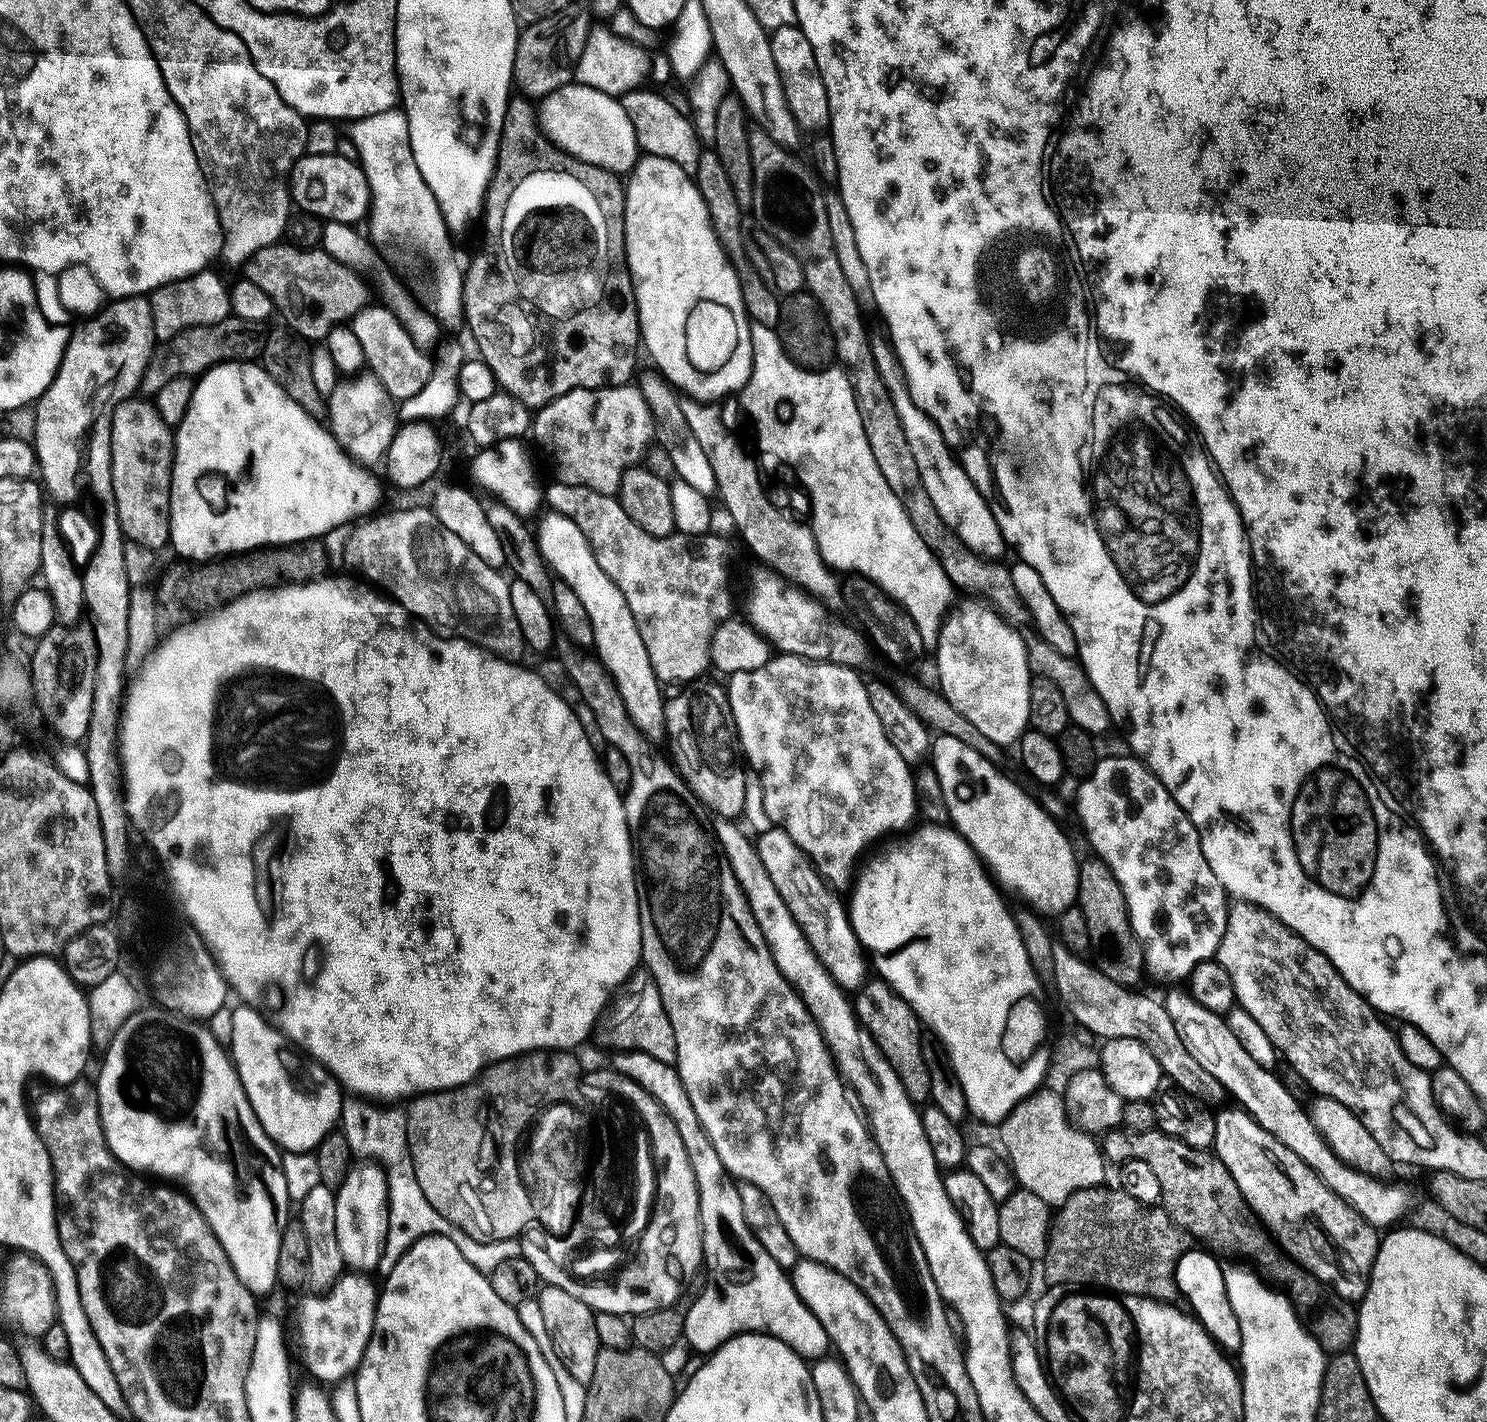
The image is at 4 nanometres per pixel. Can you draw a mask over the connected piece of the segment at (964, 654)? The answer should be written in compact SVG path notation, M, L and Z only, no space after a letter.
M957 607L940 628L934 649L940 675L939 691L959 715L973 723L991 742L1015 745L1029 727L1033 675L1028 671L1019 631L999 612L983 607Z

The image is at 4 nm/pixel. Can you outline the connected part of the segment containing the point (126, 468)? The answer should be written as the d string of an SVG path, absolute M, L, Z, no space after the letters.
M138 400L121 401L112 410L112 497L121 533L154 550L170 540L170 502L174 432L159 412L140 408Z

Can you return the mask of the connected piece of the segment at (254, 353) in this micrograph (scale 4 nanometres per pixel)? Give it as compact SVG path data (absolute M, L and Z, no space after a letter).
M229 315L227 320L214 326L194 326L182 334L163 341L153 351L148 369L139 386L141 393L154 394L162 390L166 382L174 382L174 378L187 376L199 378L219 364L234 364L237 362L252 362L258 356L258 326L254 322L246 322L246 318Z

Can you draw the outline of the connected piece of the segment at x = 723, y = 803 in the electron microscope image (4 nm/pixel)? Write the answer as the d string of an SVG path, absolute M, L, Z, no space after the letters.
M696 682L691 686L685 687L688 688L685 692L680 692L676 697L669 699L664 705L664 730L666 733L666 745L672 751L670 753L671 763L674 765L677 772L679 772L680 777L683 778L684 783L687 784L690 791L696 795L696 799L700 801L701 805L709 813L713 812L713 817L719 818L721 820L731 820L735 821L737 819L736 815L744 808L744 799L748 796L748 780L744 777L744 772L746 773L746 764L742 759L742 753L738 747L738 741L736 739L736 723L732 717L732 711L730 710L730 702L728 701L728 693L723 687L720 688L716 684L700 684L704 682Z

